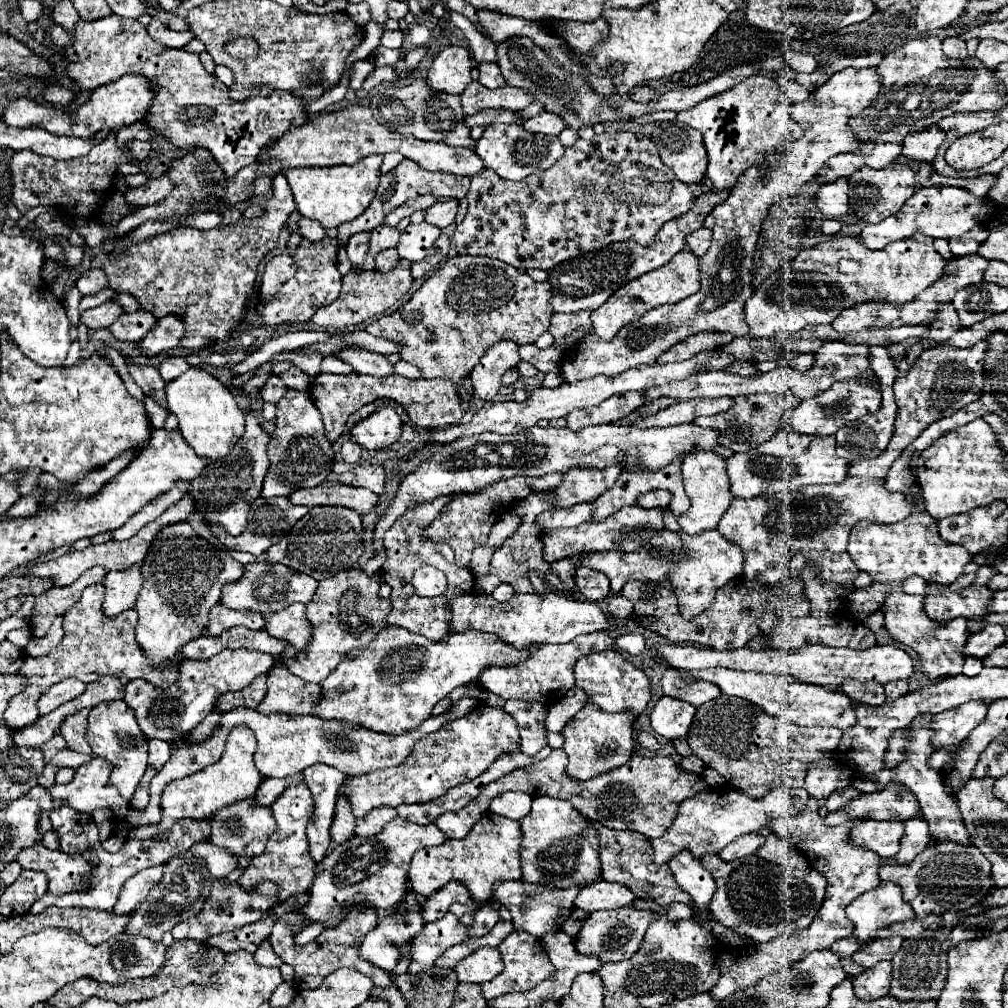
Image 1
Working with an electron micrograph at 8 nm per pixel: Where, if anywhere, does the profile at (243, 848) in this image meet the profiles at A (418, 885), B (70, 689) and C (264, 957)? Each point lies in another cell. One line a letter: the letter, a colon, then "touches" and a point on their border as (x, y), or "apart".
A: apart
B: apart
C: apart

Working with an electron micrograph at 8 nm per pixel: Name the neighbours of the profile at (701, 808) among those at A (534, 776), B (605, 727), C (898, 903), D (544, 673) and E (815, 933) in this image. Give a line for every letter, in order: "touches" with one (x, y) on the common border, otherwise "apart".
A: touches (677, 813)
B: apart
C: apart
D: apart
E: touches (776, 818)

